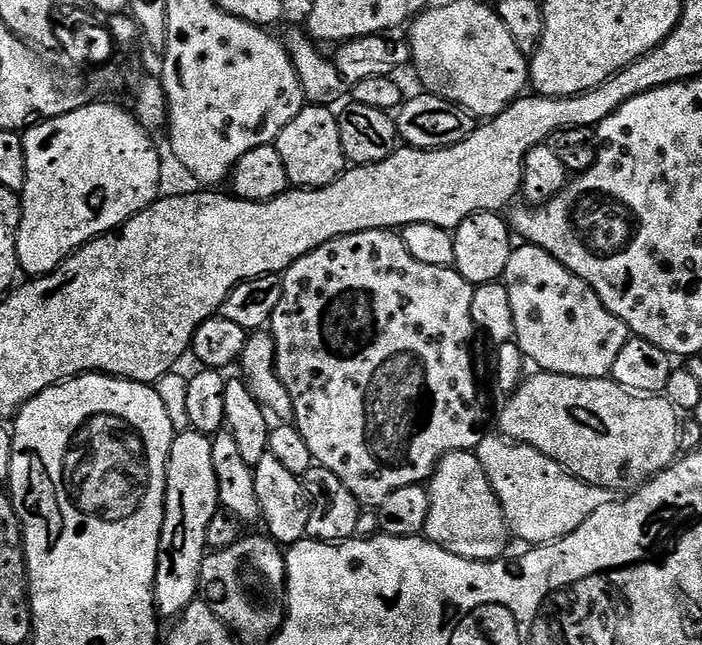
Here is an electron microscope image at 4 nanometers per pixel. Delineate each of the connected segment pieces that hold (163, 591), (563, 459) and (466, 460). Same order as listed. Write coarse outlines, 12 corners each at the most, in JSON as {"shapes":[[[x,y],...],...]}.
{"shapes":[[[177,432],[168,459],[156,611],[198,598],[220,508],[212,436]],[[537,371],[499,431],[628,494],[672,467],[681,413]],[[475,451],[443,456],[423,535],[499,560],[508,520]]]}

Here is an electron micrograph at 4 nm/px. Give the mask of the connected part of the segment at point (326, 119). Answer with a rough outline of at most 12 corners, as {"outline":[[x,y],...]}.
{"outline":[[305,106],[274,141],[289,185],[321,188],[346,161],[337,113]]}

